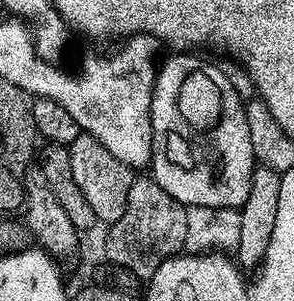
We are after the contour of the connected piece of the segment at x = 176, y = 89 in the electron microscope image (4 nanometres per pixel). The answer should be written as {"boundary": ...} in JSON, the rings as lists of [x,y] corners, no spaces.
{"boundary":[[[174,52],[157,67],[150,101],[152,152],[149,173],[154,182],[183,206],[240,208],[248,200],[256,159],[248,136],[244,98],[238,95],[230,78],[218,66],[197,58],[194,52]]]}

